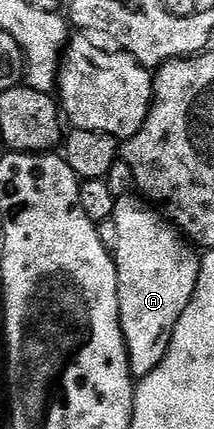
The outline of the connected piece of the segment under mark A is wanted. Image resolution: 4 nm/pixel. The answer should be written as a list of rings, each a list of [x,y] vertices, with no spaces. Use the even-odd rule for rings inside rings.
[[[121,195],[110,217],[116,235],[112,244],[110,240],[110,251],[114,261],[114,300],[116,296],[120,311],[118,328],[129,349],[159,349],[190,295],[188,263],[193,249],[151,203],[136,196]]]

